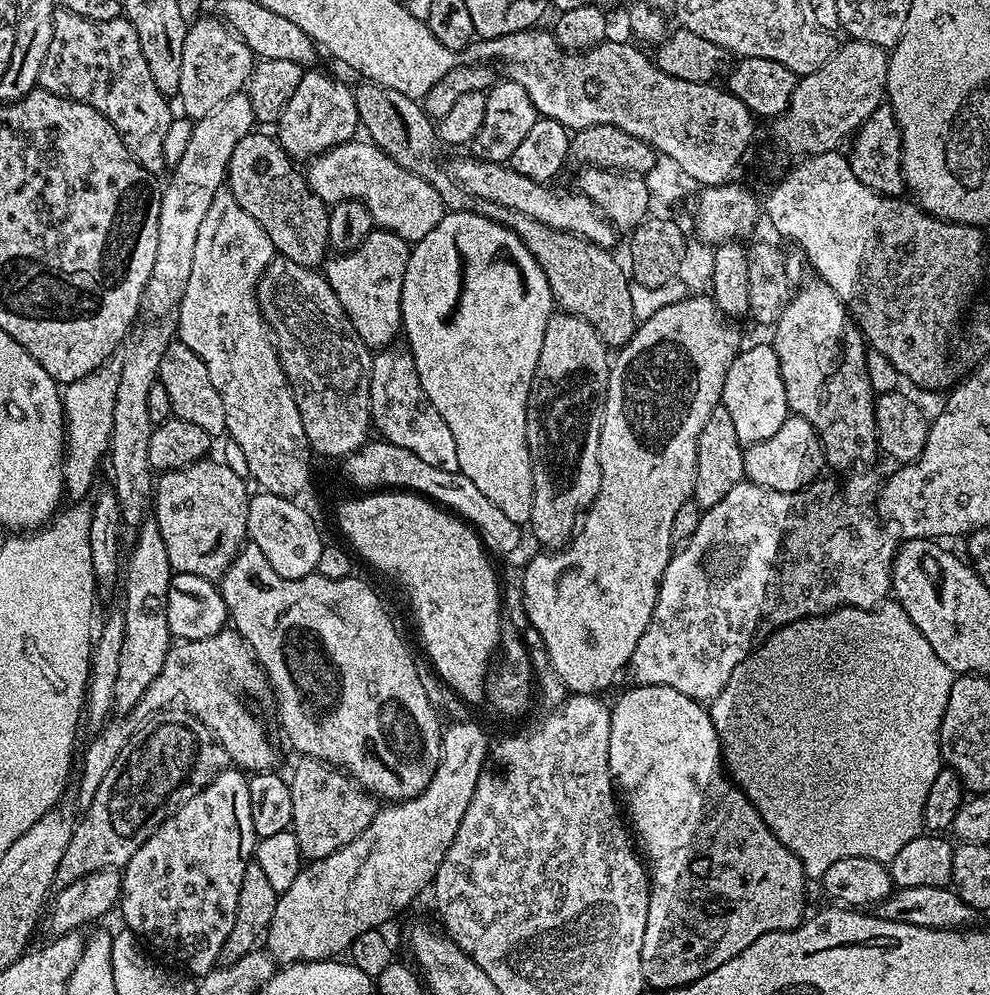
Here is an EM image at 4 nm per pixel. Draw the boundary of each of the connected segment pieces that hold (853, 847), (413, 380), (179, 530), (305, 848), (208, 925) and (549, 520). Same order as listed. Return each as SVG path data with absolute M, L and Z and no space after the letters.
M885 602L878 608L835 608L833 612L825 612L822 616L807 616L805 620L795 620L782 626L777 632L771 632L760 647L754 649L738 666L734 666L734 674L730 674L730 682L726 682L722 694L718 694L710 702L714 730L720 739L720 751L724 758L725 769L732 783L742 789L748 796L749 802L758 810L758 814L762 814L766 826L770 826L772 833L800 859L804 867L804 874L809 881L819 881L826 874L826 870L830 870L830 866L834 866L834 862L838 862L838 858L874 858L878 862L888 864L894 858L894 854L898 854L898 850L902 850L902 846L906 846L906 842L921 835L924 828L926 793L930 791L930 785L934 783L934 778L938 778L942 767L940 727L946 710L946 702L950 698L950 686L953 679L954 674L950 670L950 666L946 666L946 662L942 662L942 658L938 658L938 654L934 654L934 646L930 646L930 642L926 642L926 638L922 638L918 626L914 626L914 622L910 622L906 610L895 602Z
M389 346L377 351L372 357L372 377L370 378L370 406L372 407L372 422L383 439L394 446L402 446L402 450L410 450L410 454L418 454L422 462L430 462L430 466L438 466L438 470L460 471L458 466L458 446L454 446L454 434L450 434L450 426L434 410L430 398L422 390L422 382L416 373L416 363L407 347Z
M205 458L185 468L165 472L155 481L154 519L162 534L162 542L166 542L166 558L170 558L173 573L198 574L198 578L218 582L248 540L250 491L244 485L243 475L240 477L230 465L212 459Z
M300 756L297 761L288 785L294 802L290 831L298 838L301 857L309 861L321 860L354 842L354 838L370 826L377 814L378 804L363 787L357 786L331 764L315 760L313 756Z
M232 766L225 767L224 771L218 773L198 794L194 794L194 798L190 798L175 814L166 818L166 822L162 822L162 826L158 826L158 830L154 830L154 834L150 834L150 838L146 838L144 845L122 868L118 912L124 915L123 927L127 931L133 932L153 953L161 952L162 955L169 956L174 963L189 968L193 972L189 973L196 978L207 976L217 967L222 946L226 942L226 938L230 938L230 930L234 930L234 918L238 910L238 890L242 890L242 874L246 874L246 866L253 859L256 851L258 837L254 830L254 818L250 818L250 786L248 782L249 777L243 771Z
M563 310L553 311L542 338L542 352L538 354L538 366L534 370L526 410L526 442L532 459L534 482L530 529L545 549L559 550L567 545L578 527L578 521L592 505L600 489L598 442L604 417L609 367L609 345L596 333L594 326L590 326L590 322L581 316Z

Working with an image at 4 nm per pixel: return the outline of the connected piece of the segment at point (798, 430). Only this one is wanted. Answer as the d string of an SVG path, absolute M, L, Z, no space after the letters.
M792 414L770 438L744 448L744 474L749 484L766 486L770 490L797 492L821 475L826 468L824 446L820 436L806 418Z

